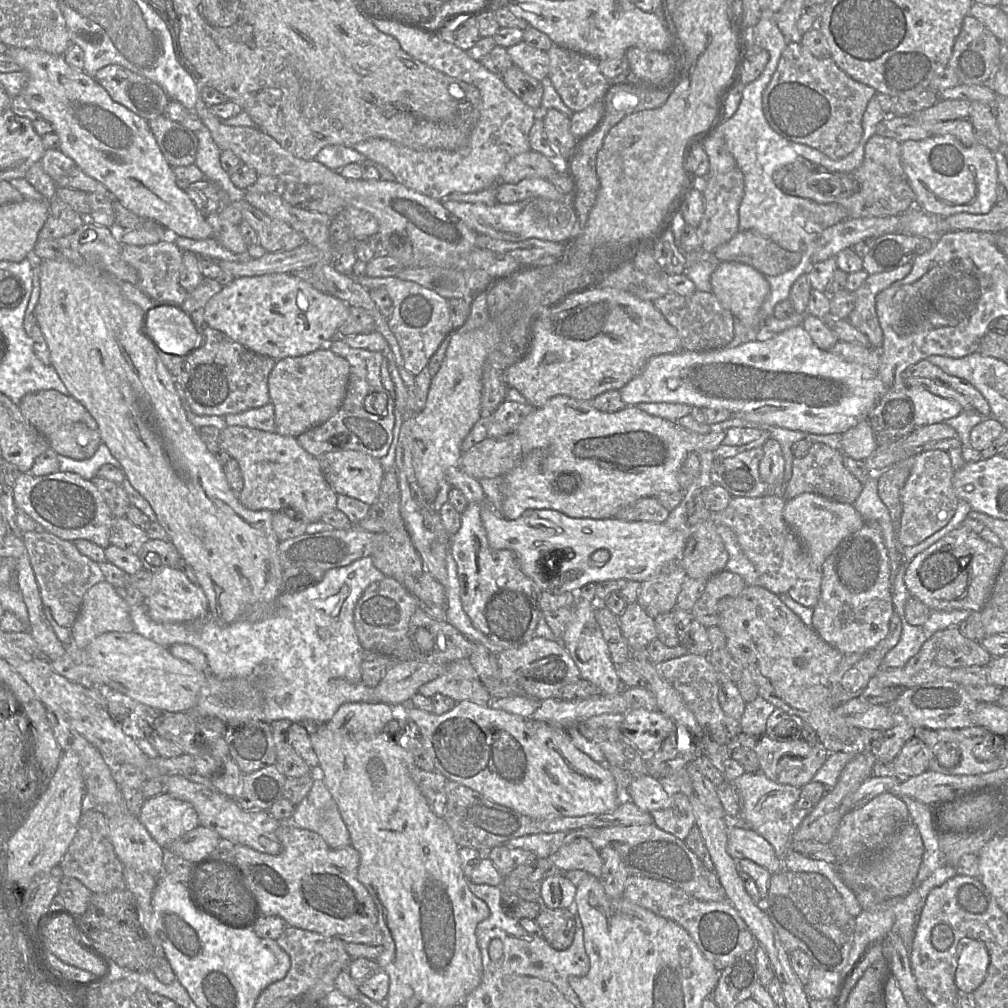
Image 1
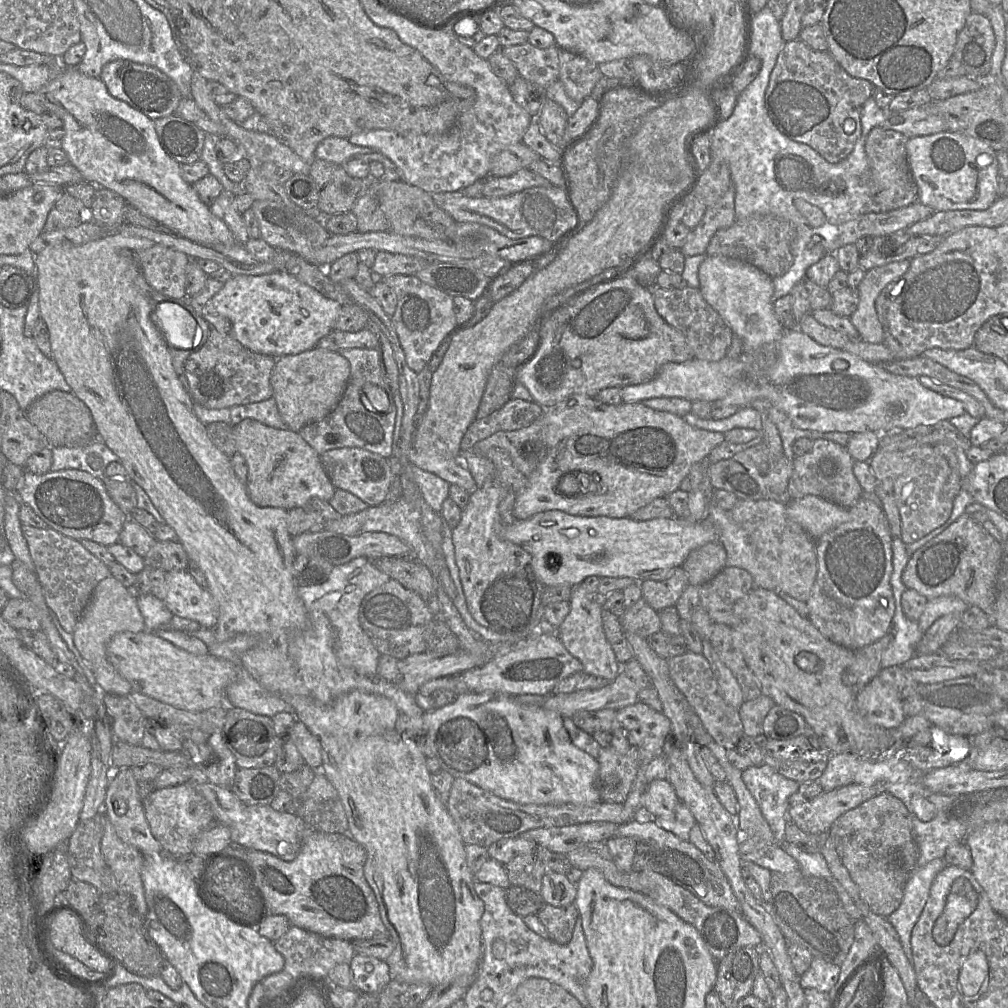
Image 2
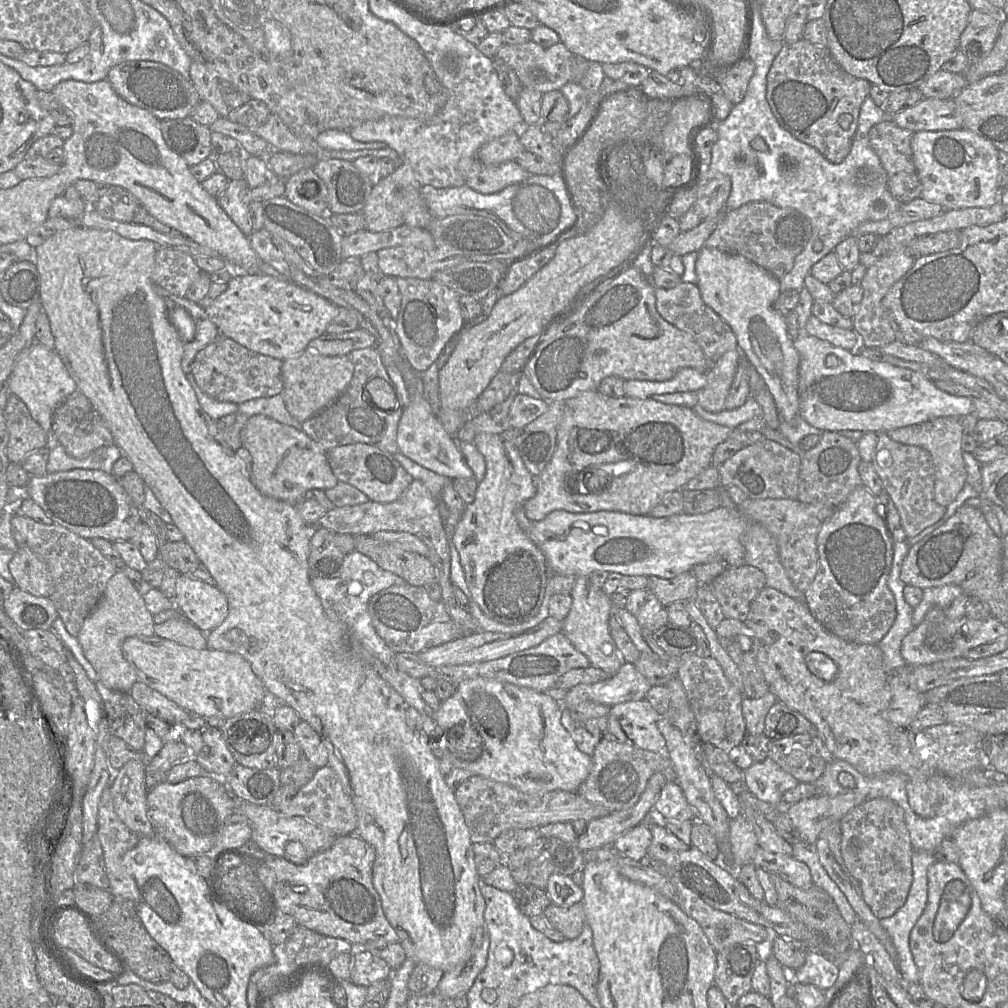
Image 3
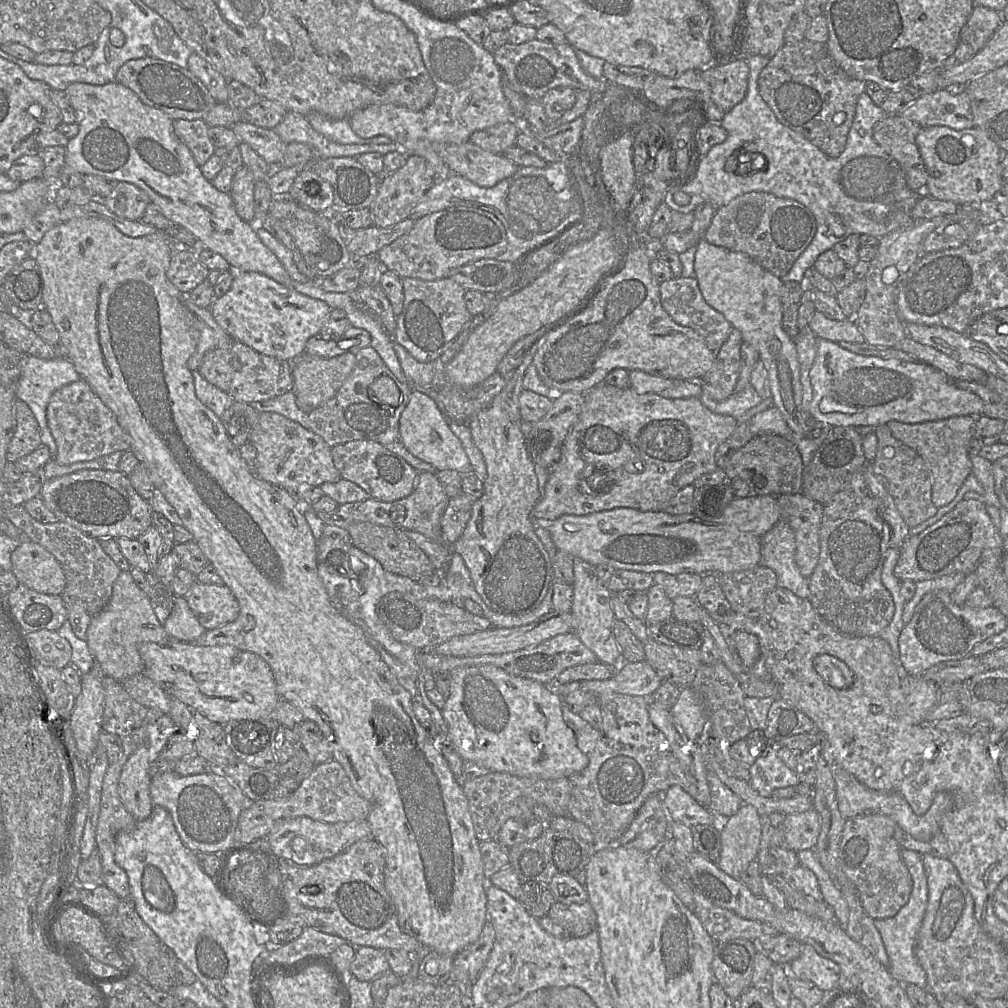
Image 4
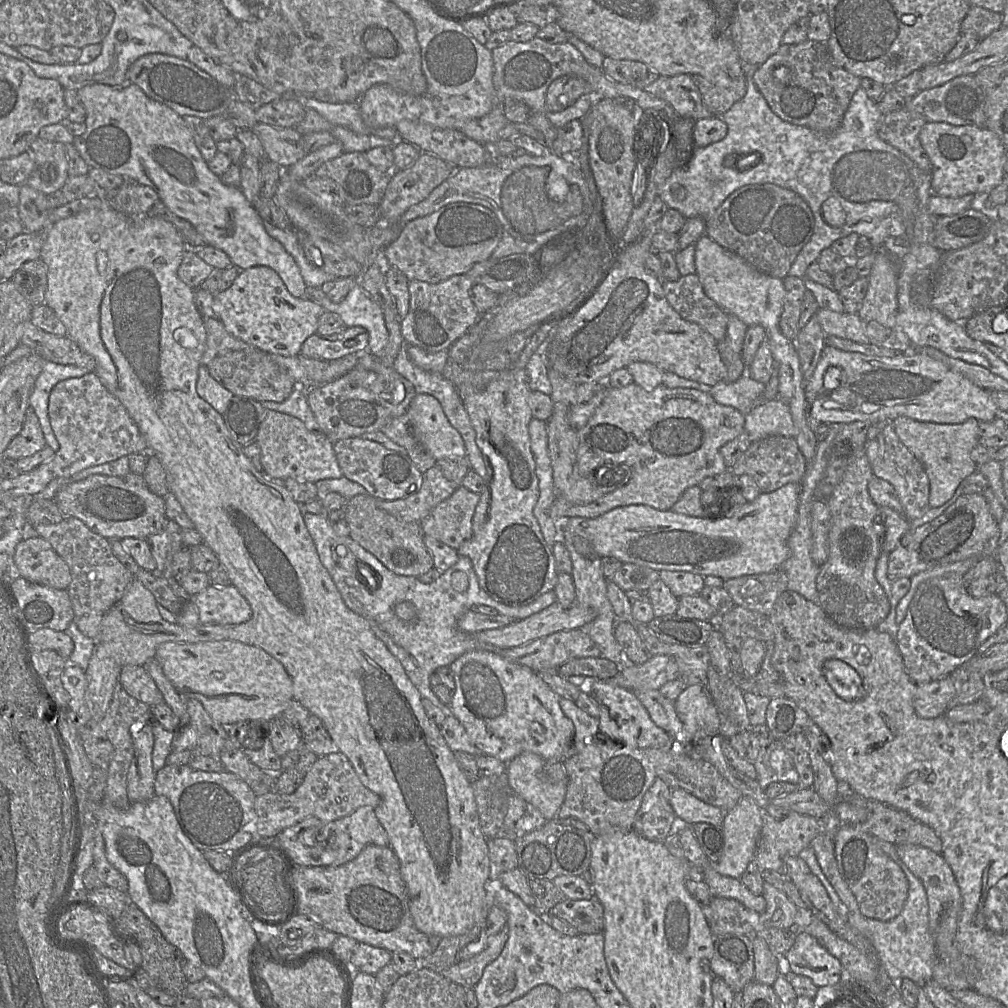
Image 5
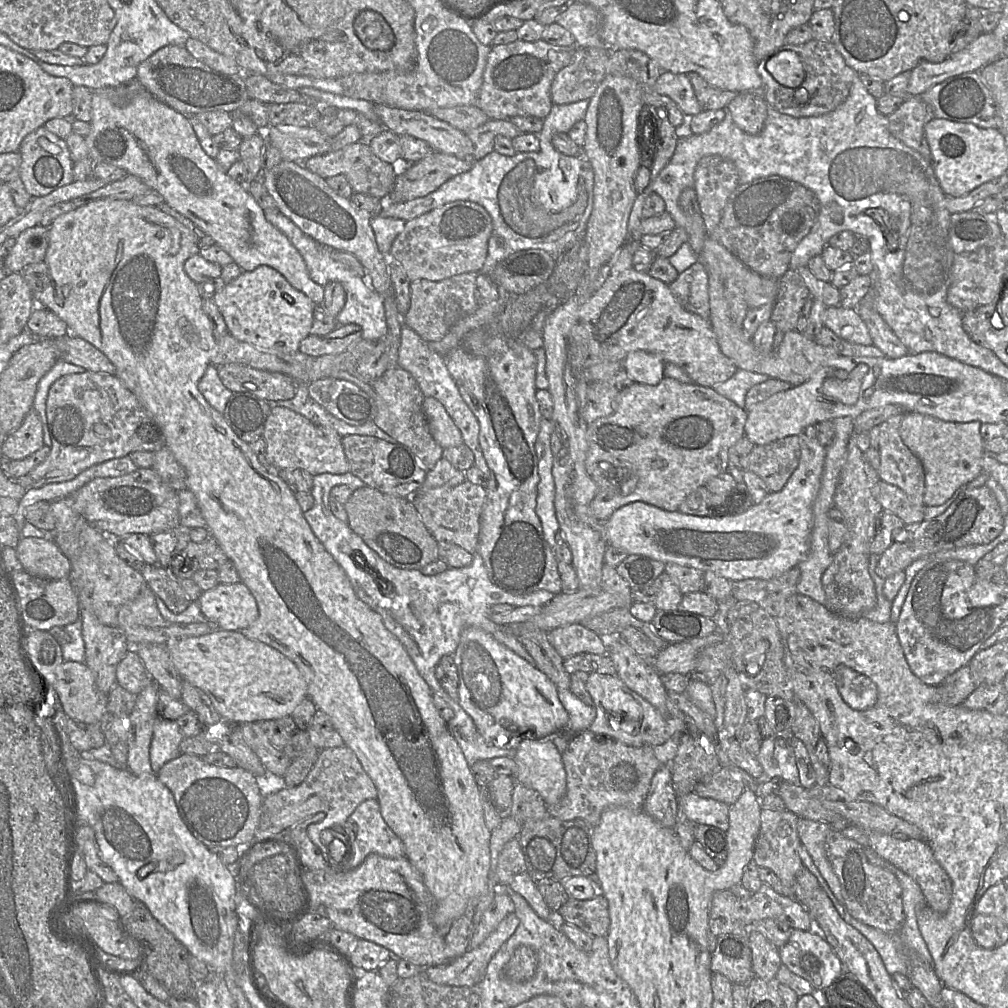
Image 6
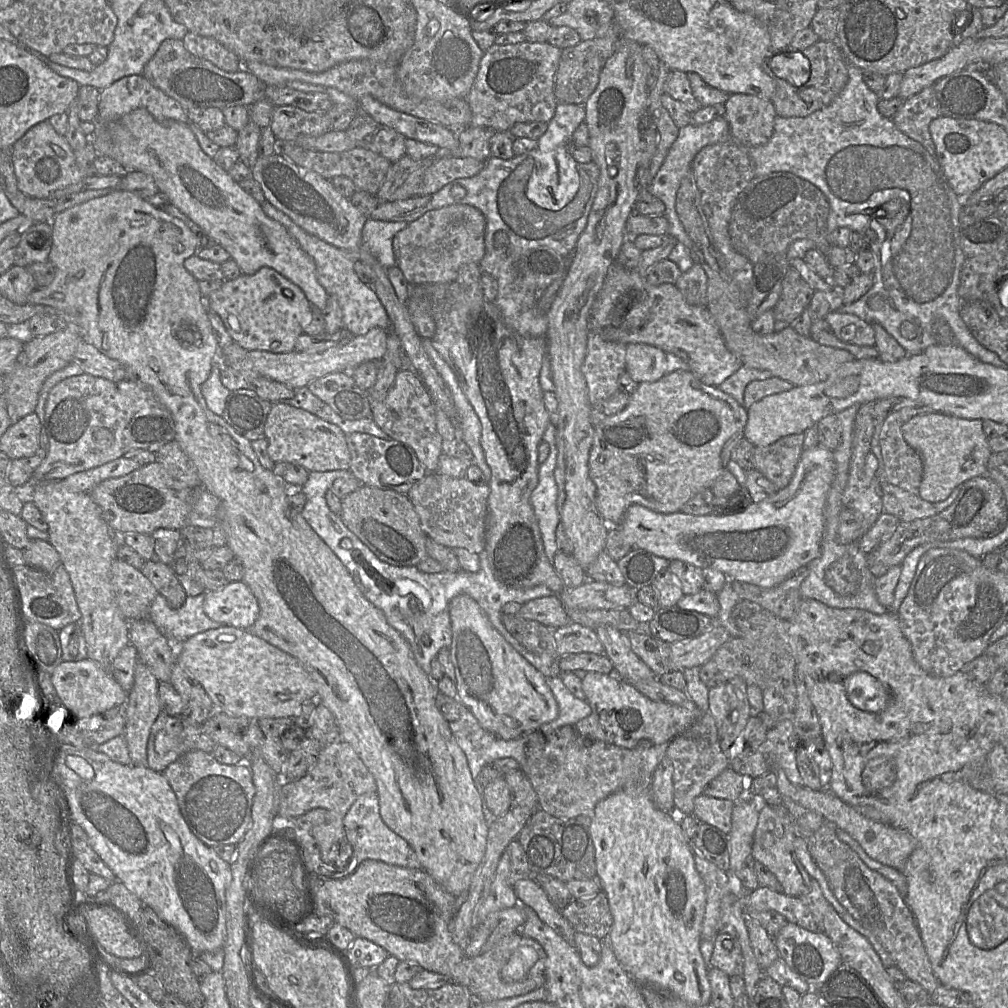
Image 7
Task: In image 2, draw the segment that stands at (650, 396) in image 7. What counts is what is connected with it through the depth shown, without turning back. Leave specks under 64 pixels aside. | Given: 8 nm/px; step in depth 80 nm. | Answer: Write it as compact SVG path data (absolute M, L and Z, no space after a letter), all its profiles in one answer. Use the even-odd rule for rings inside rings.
M572 394L561 402L544 408L540 417L546 455L527 477L525 488L515 498L513 515L516 520L524 520L548 510L561 510L575 516L630 517L655 498L663 498L680 490L680 483L689 474L691 467L707 459L710 452L725 440L724 433L693 427L683 417L653 410L642 403L623 402L619 405L609 405L583 394ZM579 473L585 474L577 477ZM563 478L570 480L565 488L563 485L560 487ZM597 482L597 490L580 493L580 485L583 489L589 489ZM568 485L570 487L567 488Z

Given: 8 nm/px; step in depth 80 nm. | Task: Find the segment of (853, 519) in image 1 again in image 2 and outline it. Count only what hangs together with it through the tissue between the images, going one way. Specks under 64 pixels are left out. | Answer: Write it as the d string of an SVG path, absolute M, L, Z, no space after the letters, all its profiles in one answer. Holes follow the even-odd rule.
M814 495L792 499L787 504L787 515L815 540L849 519L848 508Z

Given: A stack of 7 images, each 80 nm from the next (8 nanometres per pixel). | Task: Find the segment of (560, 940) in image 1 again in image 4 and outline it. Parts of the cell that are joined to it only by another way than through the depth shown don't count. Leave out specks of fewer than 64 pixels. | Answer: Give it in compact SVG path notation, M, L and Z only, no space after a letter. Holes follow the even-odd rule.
M588 901L573 904L555 902L547 916L573 937L583 937L597 929L597 916Z

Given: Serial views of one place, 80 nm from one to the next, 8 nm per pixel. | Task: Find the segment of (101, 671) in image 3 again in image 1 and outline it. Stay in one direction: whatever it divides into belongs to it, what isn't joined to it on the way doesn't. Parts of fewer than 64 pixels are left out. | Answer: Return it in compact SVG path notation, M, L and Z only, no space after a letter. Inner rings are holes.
M104 580L92 586L84 594L80 611L70 629L72 641L78 648L82 649L100 634L105 632L133 632L134 625L130 618L130 607L118 595L115 587Z

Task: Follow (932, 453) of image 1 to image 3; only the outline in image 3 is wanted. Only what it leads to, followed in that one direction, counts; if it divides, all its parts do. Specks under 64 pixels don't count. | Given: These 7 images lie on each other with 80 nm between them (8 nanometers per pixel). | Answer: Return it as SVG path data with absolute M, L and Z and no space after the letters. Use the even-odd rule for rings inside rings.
M881 432L878 433L871 463L898 510L907 539L918 535L944 516L947 507L939 505L934 499L936 467L927 450L895 442L886 432Z

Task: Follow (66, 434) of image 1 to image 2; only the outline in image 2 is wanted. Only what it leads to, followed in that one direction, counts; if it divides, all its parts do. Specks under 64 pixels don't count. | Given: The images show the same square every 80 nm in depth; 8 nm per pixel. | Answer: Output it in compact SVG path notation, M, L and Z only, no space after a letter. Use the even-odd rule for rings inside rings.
M54 390L35 400L26 410L27 419L48 439L50 447L85 446L98 438L91 411L72 392Z

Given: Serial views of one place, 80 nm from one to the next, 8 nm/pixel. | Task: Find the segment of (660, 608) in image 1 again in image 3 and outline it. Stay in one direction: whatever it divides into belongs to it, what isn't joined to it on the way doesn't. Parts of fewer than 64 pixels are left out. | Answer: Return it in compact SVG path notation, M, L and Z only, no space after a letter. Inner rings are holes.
M684 572L671 579L649 576L647 590L667 607L673 602L693 598L699 585L692 572Z

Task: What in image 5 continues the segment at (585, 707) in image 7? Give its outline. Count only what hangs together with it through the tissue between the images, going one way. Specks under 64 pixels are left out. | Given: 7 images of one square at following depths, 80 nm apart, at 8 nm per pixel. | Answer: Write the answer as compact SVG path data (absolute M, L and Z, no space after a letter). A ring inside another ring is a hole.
M560 697L560 707L564 715L569 718L575 729L572 747L568 756L580 752L587 744L587 739L599 733L599 720L581 710L574 701Z

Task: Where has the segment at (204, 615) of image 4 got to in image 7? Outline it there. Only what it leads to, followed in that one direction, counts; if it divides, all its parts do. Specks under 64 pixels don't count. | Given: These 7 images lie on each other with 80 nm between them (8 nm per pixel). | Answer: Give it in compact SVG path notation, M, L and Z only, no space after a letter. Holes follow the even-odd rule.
M243 581L229 582L216 591L207 591L203 604L205 614L222 626L250 629L259 616L259 605Z

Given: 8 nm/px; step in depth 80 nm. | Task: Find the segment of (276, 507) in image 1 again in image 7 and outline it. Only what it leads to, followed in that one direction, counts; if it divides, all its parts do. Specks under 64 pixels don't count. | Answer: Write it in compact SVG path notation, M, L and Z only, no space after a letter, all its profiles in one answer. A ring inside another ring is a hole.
M282 402L273 403L264 428L264 437L269 443L268 455L274 463L299 464L309 472L348 470L350 453L346 436L335 424Z

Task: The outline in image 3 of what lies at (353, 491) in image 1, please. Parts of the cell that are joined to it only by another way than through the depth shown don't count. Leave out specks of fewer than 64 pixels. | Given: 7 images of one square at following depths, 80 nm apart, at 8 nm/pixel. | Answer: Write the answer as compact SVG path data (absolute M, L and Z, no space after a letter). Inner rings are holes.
M355 443L334 447L327 451L327 459L339 482L357 488L373 502L396 501L412 482L412 478L392 454L369 444Z

